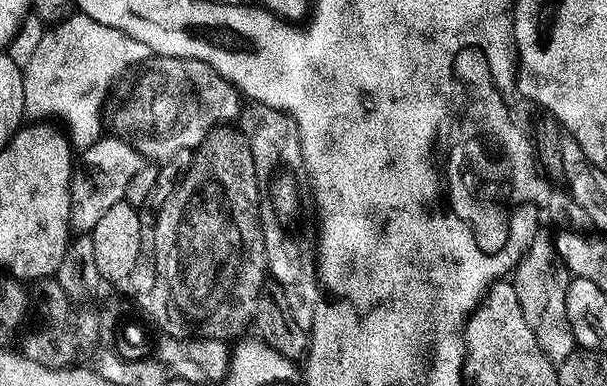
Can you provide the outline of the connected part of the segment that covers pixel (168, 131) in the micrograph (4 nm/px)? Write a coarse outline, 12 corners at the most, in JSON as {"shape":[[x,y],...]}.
{"shape":[[151,57],[115,111],[144,160],[198,148],[241,96],[201,61]]}

